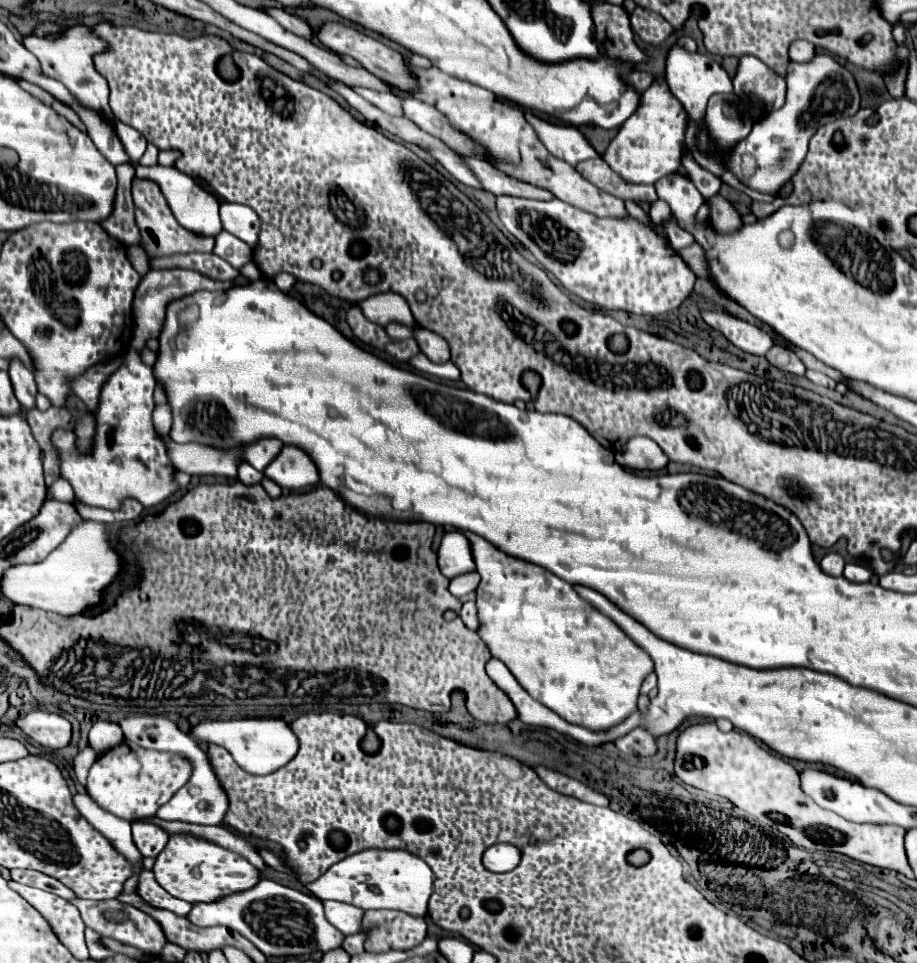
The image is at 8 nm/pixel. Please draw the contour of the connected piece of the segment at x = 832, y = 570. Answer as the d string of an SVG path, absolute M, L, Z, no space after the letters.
M828 553L828 555L820 561L820 565L822 565L822 569L824 569L828 575L834 575L834 577L842 575L842 571L844 571L844 559L842 559L838 553Z

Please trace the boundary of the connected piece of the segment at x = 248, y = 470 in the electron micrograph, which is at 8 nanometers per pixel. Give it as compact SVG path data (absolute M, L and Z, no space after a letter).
M242 463L240 469L238 469L238 479L240 479L244 485L256 485L256 483L262 481L262 477L264 477L264 473L252 469L248 463Z

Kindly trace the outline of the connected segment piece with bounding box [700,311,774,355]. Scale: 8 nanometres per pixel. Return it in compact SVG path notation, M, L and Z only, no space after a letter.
M700 311L700 315L706 325L720 331L730 343L734 343L738 349L742 349L746 353L764 355L774 345L772 339L764 331L760 331L758 327L754 327L746 321L740 321L732 315L718 313L718 311Z

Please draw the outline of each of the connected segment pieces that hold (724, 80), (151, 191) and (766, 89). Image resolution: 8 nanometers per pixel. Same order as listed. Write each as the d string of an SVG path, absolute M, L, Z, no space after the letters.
M672 45L666 55L666 83L672 91L672 95L684 105L690 119L698 121L698 123L702 123L706 101L714 93L730 93L732 91L732 79L714 59L700 55L700 53L690 53L680 45Z
M134 179L132 195L134 195L134 205L136 205L136 223L142 231L144 249L150 257L164 257L164 255L192 253L192 251L210 253L214 249L212 237L196 237L194 233L188 233L184 227L178 225L178 221L172 217L172 211L168 209L168 203L166 203L164 195L160 193L160 189L152 181Z
M744 55L738 61L734 79L740 79L740 85L734 85L736 95L746 95L764 103L766 109L780 109L786 97L784 79L752 55Z

